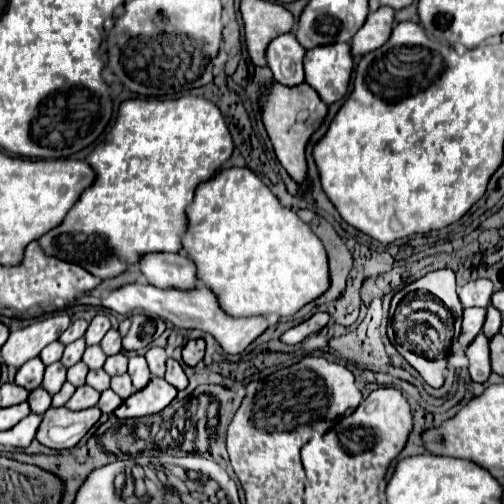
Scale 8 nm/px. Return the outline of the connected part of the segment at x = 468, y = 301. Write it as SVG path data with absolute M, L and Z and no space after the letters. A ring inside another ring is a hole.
M478 278L478 280L470 280L468 284L464 284L458 292L460 302L464 308L468 306L490 306L490 296L492 296L494 288L492 282L486 278Z

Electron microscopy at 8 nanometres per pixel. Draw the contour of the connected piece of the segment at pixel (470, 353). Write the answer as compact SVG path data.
M480 332L472 344L466 348L466 358L468 358L468 372L474 382L486 382L490 376L490 352L488 352L488 338Z

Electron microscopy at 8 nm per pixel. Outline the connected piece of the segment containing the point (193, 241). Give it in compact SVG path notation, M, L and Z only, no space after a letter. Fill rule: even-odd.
M224 168L208 178L208 182L200 182L192 202L186 206L186 218L188 228L182 236L182 252L192 258L198 282L216 294L226 314L292 316L328 290L328 260L322 242L292 210L278 202L250 168Z

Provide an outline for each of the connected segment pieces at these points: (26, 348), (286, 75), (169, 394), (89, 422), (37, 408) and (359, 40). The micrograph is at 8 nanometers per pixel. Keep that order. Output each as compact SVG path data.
M66 312L38 320L26 328L12 330L6 344L2 346L2 360L6 366L20 368L30 358L36 358L44 346L58 340L68 328L70 316Z
M282 34L268 44L266 62L280 84L296 86L304 82L304 70L302 70L304 52L306 50L298 44L298 40L292 34Z
M152 378L146 388L138 390L130 398L126 398L114 414L118 418L140 418L140 416L150 416L160 410L164 410L174 398L176 398L176 388L168 386L164 378Z
M50 408L36 432L36 440L48 448L64 450L74 448L82 436L98 422L100 408L88 408L80 412L70 412L68 408Z
M36 388L28 396L28 404L34 414L44 414L50 408L50 402L52 402L52 396L44 388Z
M380 6L376 12L370 12L364 22L364 28L360 28L350 40L352 54L360 56L360 54L366 54L368 50L374 50L376 46L382 46L388 40L392 26L394 26L392 8Z

